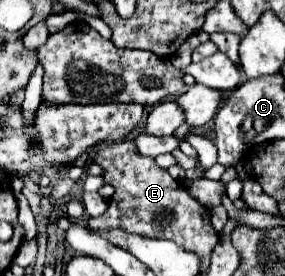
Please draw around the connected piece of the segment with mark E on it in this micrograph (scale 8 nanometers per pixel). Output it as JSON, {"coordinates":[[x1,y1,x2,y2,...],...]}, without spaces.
{"coordinates":[[133,140,101,144,95,162,105,168,105,180,115,188,115,194,109,200,109,208,99,218,89,220,89,228,121,228,149,238,169,238,179,242,179,246,193,250,203,260,211,258,219,236,213,234,215,230,209,212,187,192,183,182,173,180,165,168,155,164,153,158,143,158,139,150,135,150]]}

